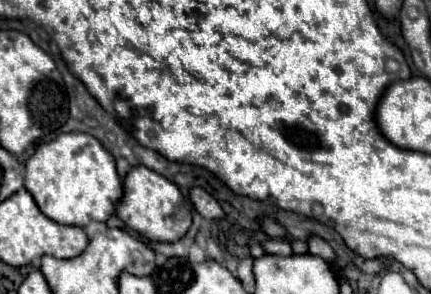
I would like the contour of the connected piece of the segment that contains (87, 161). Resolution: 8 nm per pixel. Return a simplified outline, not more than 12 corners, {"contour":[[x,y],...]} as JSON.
{"contour":[[60,134],[26,162],[54,222],[106,222],[124,188],[90,134]]}

